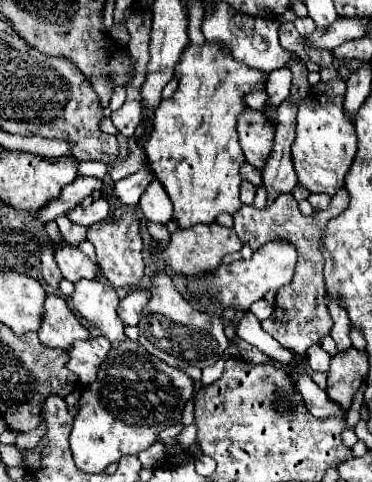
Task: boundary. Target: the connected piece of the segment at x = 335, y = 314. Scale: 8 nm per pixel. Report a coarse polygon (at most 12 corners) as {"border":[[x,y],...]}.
{"border":[[333,299],[327,303],[333,329],[331,337],[337,351],[343,353],[351,347],[349,331],[351,321],[343,307]]}

